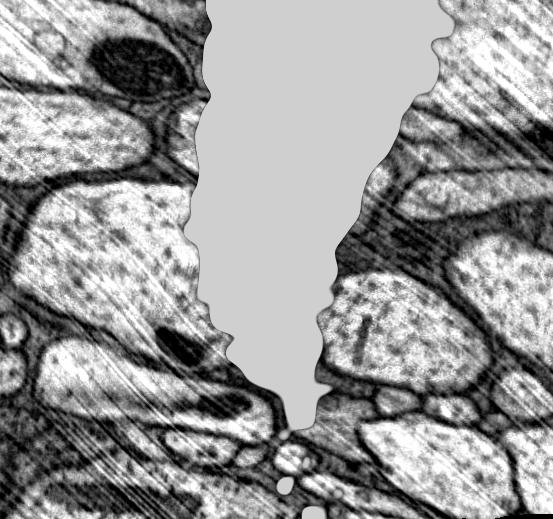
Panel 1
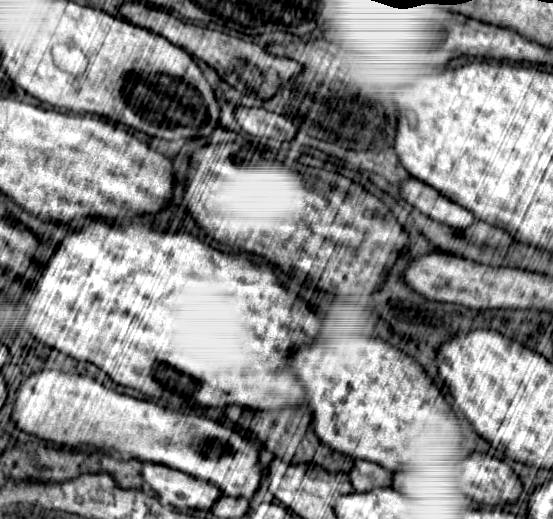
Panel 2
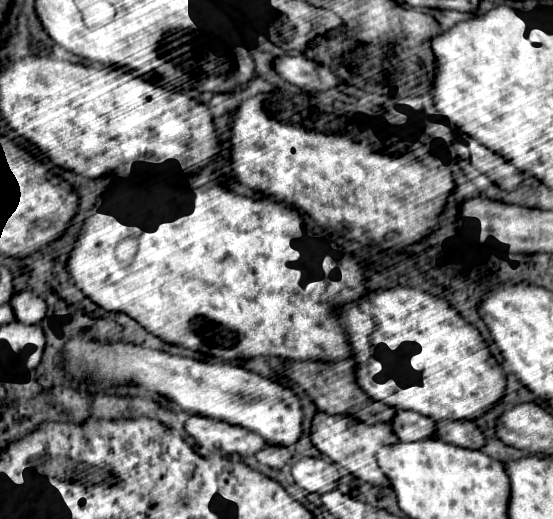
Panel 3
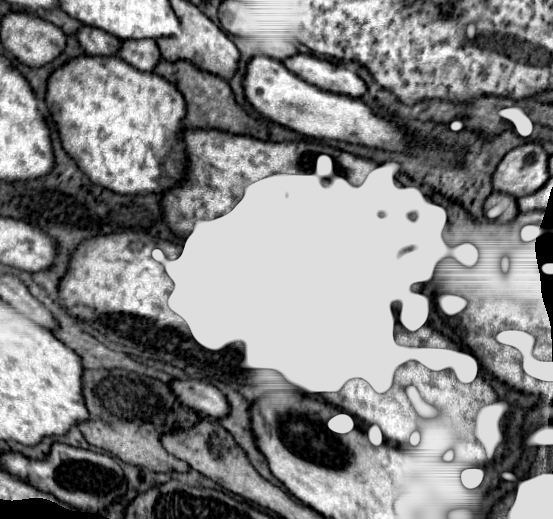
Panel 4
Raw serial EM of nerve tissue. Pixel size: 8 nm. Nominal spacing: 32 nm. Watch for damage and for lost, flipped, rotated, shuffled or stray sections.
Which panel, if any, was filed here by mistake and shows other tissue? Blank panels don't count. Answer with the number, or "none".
none

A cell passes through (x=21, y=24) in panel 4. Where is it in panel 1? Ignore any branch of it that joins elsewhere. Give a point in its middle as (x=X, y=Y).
(x=530, y=398)

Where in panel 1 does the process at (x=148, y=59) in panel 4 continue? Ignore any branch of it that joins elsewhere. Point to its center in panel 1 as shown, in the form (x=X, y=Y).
(x=391, y=400)

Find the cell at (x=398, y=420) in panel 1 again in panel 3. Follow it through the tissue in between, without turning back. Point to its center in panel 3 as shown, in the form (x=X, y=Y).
(x=460, y=495)

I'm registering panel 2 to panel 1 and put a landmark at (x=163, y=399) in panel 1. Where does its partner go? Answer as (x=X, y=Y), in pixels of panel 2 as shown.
(x=146, y=430)

